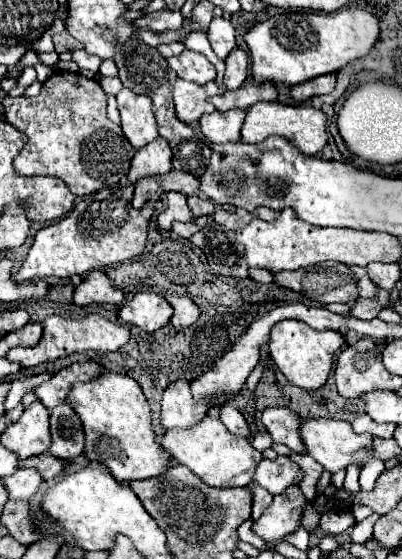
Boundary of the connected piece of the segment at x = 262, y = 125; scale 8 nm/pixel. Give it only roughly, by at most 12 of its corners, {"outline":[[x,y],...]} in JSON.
{"outline":[[253,104],[247,144],[271,134],[315,156],[327,144],[325,114],[311,104]]}

